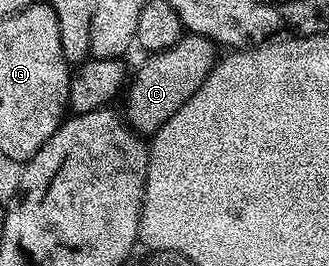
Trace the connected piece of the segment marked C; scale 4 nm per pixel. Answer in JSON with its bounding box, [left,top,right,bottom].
[129,33,217,135]

